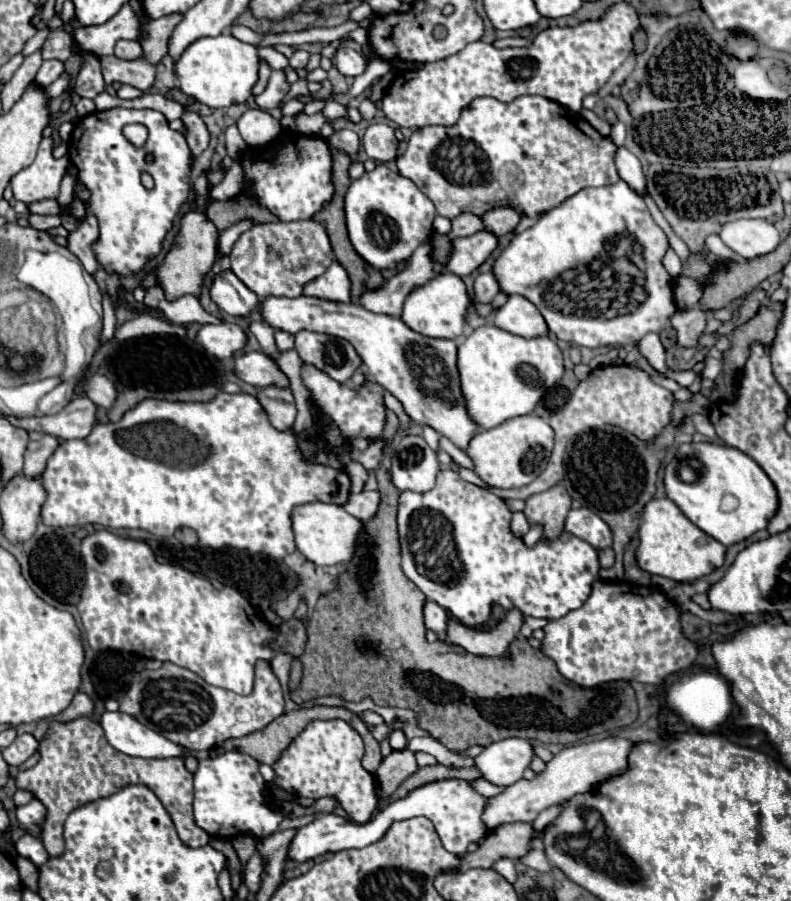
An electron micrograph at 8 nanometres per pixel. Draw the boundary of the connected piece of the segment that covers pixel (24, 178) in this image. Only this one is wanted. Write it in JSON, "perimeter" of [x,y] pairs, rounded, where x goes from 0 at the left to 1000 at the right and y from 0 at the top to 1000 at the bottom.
{"perimeter":[[[64,141],[57,143],[57,152],[49,161],[44,179],[37,185],[27,188],[21,194],[16,194],[11,201],[21,223],[44,225],[54,221],[72,221],[75,216],[75,203],[82,194],[87,176],[85,174],[70,176],[64,172],[67,165],[64,145],[67,145]]]}

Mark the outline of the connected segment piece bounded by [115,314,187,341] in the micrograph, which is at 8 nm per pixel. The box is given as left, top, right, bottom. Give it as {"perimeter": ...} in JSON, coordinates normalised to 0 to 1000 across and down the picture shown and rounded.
{"perimeter":[[[177,349],[166,356],[155,358],[145,372],[145,378],[158,378],[180,372],[191,371],[221,371],[234,374],[236,364],[230,361],[215,361],[190,349]]]}

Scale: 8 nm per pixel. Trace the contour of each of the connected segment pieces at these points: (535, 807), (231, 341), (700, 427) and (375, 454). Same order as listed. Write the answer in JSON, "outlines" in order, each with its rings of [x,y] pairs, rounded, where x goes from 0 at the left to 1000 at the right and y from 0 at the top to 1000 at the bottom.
{"outlines":[[[[767,818],[760,822],[750,825],[735,825],[735,827],[722,827],[712,829],[707,836],[699,838],[699,842],[689,849],[684,858],[676,858],[674,865],[656,865],[654,869],[638,873],[636,880],[618,885],[616,893],[611,898],[611,916],[613,916],[613,927],[626,922],[631,916],[638,913],[671,913],[686,898],[697,893],[707,893],[717,887],[722,887],[727,880],[740,880],[747,878],[757,867],[788,858],[793,853],[793,838],[798,834],[798,822],[783,820],[783,818]]],[[[274,358],[274,361],[257,361],[252,367],[249,367],[249,374],[247,374],[254,385],[274,396],[274,398],[292,398],[297,390],[307,387],[310,385],[310,367],[302,363],[302,361],[295,361],[295,358]]],[[[879,461],[879,463],[876,463],[876,472],[879,472],[879,476],[881,476],[884,481],[889,481],[891,485],[896,485],[899,489],[906,489],[906,492],[912,492],[912,489],[904,485],[901,472],[896,469],[896,465],[893,461]]],[[[492,487],[472,489],[472,492],[466,494],[466,498],[464,498],[464,501],[459,501],[459,503],[454,503],[454,501],[444,498],[444,509],[446,509],[446,512],[454,512],[464,523],[477,521],[477,518],[479,518],[479,514],[482,514],[482,507],[484,507],[484,496],[487,496],[489,492],[494,492],[494,489],[492,489]]]]}

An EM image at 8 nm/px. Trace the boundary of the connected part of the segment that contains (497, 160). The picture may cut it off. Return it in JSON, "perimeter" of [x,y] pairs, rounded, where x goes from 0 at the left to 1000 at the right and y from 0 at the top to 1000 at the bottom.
{"perimeter":[[[661,105],[643,114],[626,108],[601,108],[595,117],[583,123],[583,130],[573,141],[545,139],[527,143],[517,152],[512,170],[502,174],[502,188],[547,223],[550,234],[558,241],[573,243],[588,234],[611,239],[633,228],[646,230],[659,239],[679,241],[732,210],[780,203],[785,199],[777,185],[780,165],[783,163],[770,152],[762,152],[750,141],[747,152],[740,150],[735,145],[735,130],[692,108]]]}

